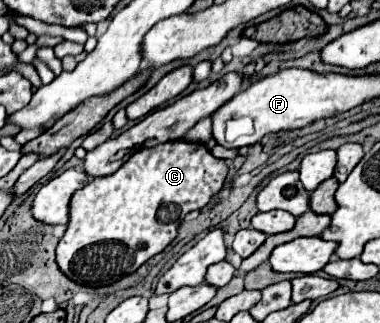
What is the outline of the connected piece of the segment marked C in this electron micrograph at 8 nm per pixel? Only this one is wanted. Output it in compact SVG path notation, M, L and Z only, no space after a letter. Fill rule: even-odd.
M168 141L164 145L158 145L158 147L152 147L152 149L142 149L138 153L134 153L116 173L108 175L108 177L98 177L98 179L92 179L86 187L82 187L78 193L74 193L72 201L70 201L70 219L68 219L68 227L66 227L66 233L64 237L60 239L58 247L56 247L56 265L58 269L70 277L74 283L80 283L80 285L88 285L88 287L102 287L102 285L110 285L114 281L118 281L120 277L124 275L130 275L134 273L142 263L146 263L148 259L152 259L154 255L158 255L160 251L164 251L168 247L168 243L172 243L172 239L176 237L176 231L182 223L182 219L194 211L194 209L202 209L204 205L210 203L210 199L222 189L224 185L224 179L226 179L226 173L228 173L228 165L224 159L216 159L212 157L212 153L202 145L202 143L188 143L188 141Z

